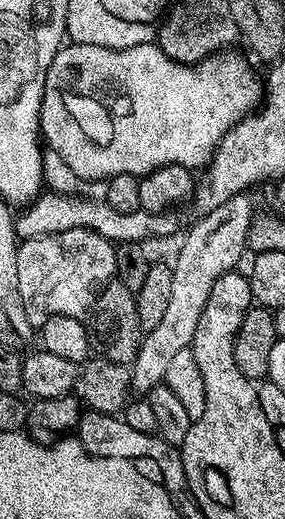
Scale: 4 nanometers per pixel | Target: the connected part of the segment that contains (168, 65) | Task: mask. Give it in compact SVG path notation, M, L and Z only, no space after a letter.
M66 42L55 53L51 69L47 69L40 138L52 154L63 157L66 168L77 179L108 181L116 175L140 177L168 163L204 168L213 158L217 142L258 106L263 95L262 84L259 79L257 83L253 72L254 64L244 54L235 52L229 49L196 65L186 65L169 59L156 42L118 51L103 45Z

